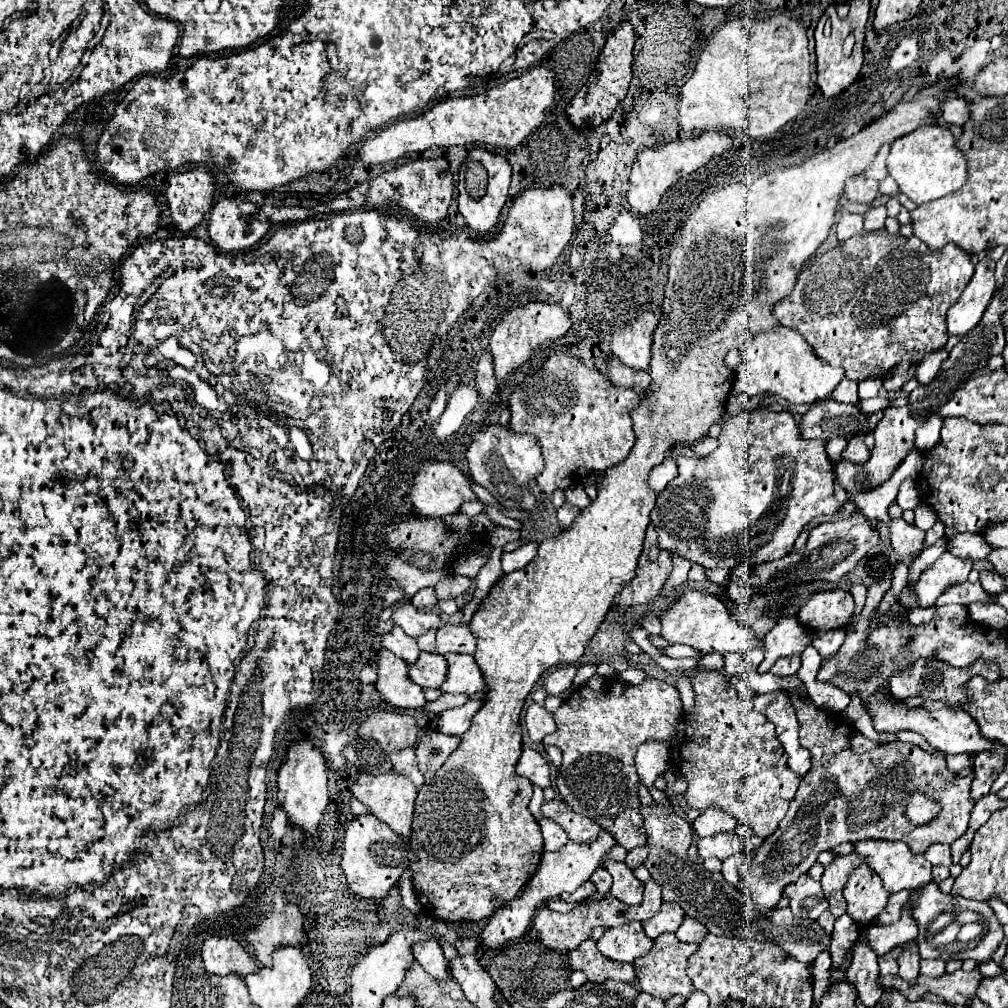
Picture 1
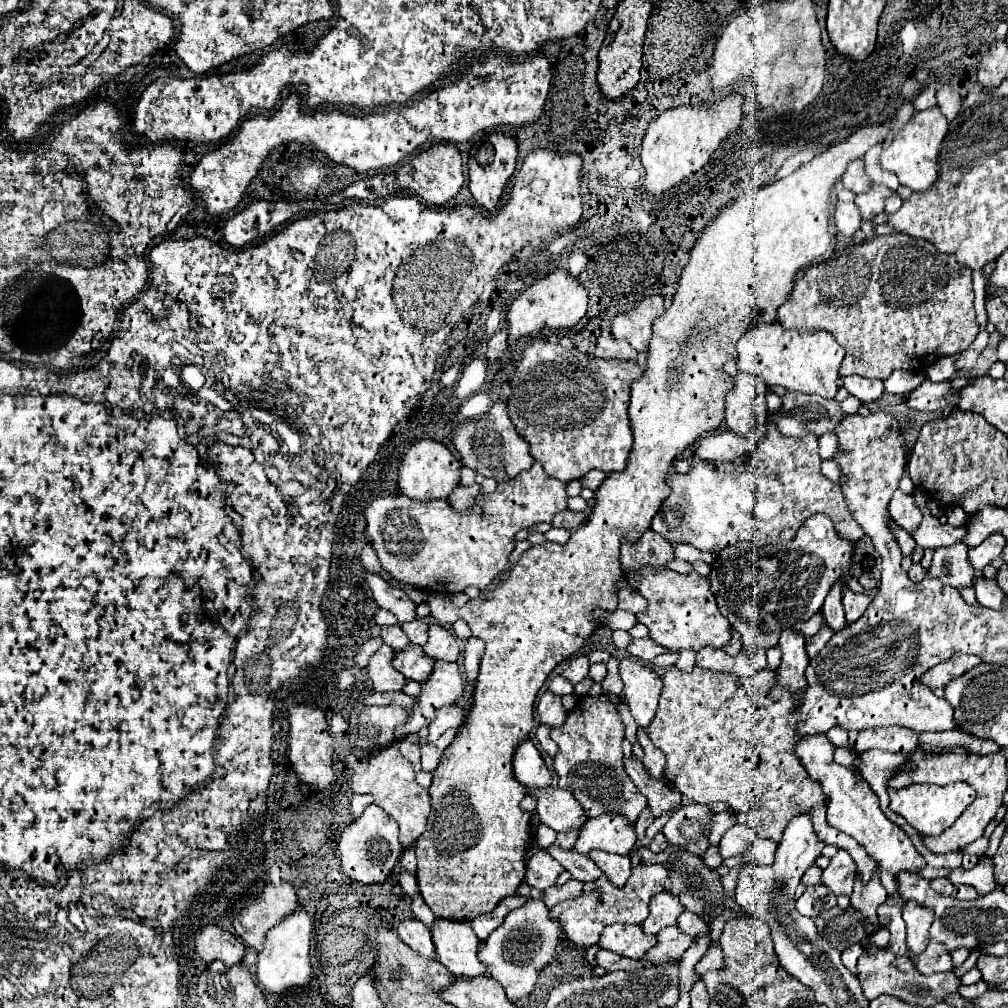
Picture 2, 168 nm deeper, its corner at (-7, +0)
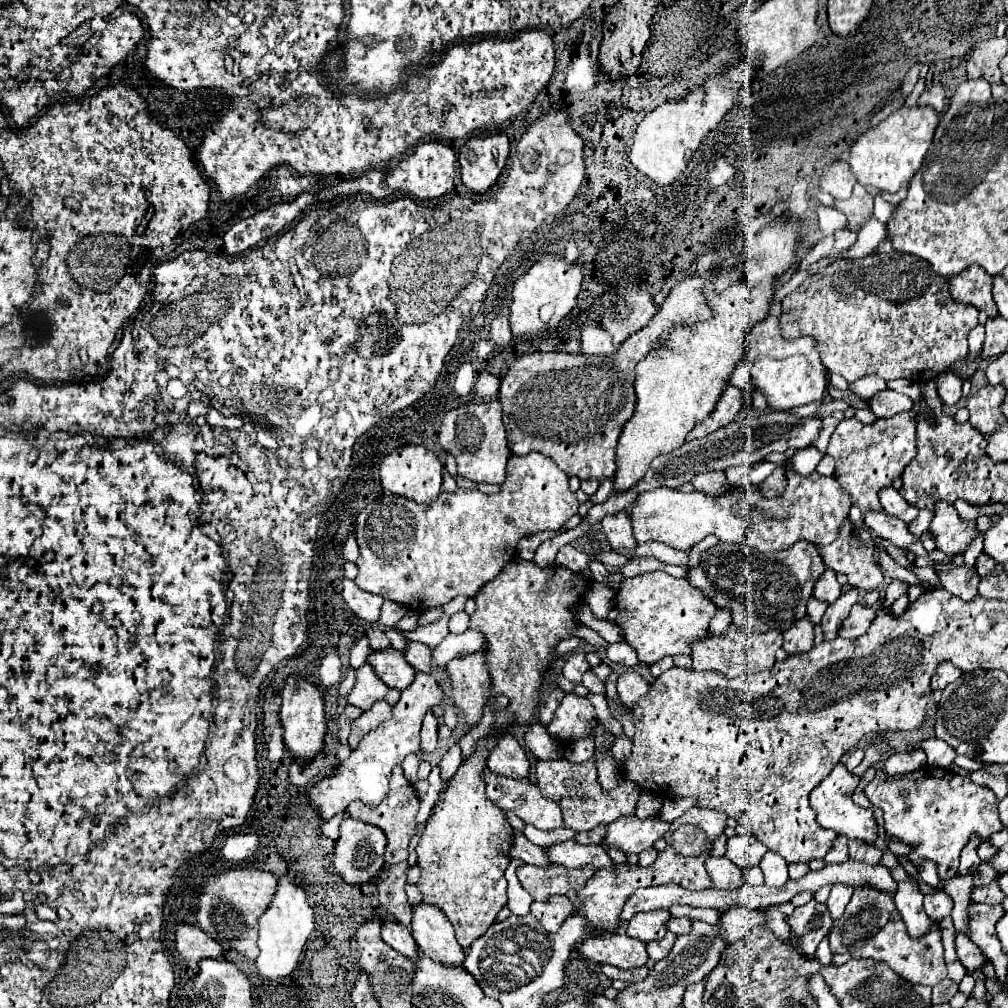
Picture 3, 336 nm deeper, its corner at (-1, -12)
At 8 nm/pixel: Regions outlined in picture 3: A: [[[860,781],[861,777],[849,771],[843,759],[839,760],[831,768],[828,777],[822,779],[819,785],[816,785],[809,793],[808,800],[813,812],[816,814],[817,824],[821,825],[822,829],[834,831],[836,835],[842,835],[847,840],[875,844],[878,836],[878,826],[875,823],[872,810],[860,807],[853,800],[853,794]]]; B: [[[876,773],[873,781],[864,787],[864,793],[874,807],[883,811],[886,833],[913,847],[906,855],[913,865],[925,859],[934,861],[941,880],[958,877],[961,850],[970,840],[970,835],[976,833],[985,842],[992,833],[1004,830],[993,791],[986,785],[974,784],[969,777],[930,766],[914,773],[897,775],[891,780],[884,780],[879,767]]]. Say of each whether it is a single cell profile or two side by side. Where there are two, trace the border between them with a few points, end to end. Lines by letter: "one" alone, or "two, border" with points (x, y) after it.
A: one
B: one

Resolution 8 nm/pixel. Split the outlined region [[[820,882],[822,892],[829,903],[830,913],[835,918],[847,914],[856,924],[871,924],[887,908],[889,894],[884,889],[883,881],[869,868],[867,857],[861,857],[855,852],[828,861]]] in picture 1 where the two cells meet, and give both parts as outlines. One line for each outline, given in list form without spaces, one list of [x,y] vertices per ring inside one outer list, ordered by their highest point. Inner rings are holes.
[[[855,852],[850,855],[835,857],[826,863],[820,879],[822,892],[829,903],[830,913],[835,918],[847,914],[847,901],[844,898],[844,886],[848,878],[864,864],[869,864],[867,857],[861,857]]]
[[[869,864],[852,873],[844,886],[843,895],[847,901],[847,915],[859,925],[875,922],[889,901],[883,881],[869,868]]]

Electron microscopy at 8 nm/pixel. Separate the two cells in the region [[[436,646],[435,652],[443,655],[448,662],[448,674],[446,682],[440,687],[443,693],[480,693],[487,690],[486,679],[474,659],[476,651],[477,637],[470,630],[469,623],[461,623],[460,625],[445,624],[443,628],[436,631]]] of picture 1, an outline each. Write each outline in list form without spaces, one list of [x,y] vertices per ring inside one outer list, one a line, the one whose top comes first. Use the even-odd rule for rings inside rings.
[[[469,623],[460,625],[445,624],[436,631],[435,652],[440,655],[446,653],[467,653],[473,655],[476,651],[477,637],[470,630]]]
[[[446,653],[448,674],[440,687],[443,693],[480,693],[487,690],[486,679],[473,655],[467,653]]]

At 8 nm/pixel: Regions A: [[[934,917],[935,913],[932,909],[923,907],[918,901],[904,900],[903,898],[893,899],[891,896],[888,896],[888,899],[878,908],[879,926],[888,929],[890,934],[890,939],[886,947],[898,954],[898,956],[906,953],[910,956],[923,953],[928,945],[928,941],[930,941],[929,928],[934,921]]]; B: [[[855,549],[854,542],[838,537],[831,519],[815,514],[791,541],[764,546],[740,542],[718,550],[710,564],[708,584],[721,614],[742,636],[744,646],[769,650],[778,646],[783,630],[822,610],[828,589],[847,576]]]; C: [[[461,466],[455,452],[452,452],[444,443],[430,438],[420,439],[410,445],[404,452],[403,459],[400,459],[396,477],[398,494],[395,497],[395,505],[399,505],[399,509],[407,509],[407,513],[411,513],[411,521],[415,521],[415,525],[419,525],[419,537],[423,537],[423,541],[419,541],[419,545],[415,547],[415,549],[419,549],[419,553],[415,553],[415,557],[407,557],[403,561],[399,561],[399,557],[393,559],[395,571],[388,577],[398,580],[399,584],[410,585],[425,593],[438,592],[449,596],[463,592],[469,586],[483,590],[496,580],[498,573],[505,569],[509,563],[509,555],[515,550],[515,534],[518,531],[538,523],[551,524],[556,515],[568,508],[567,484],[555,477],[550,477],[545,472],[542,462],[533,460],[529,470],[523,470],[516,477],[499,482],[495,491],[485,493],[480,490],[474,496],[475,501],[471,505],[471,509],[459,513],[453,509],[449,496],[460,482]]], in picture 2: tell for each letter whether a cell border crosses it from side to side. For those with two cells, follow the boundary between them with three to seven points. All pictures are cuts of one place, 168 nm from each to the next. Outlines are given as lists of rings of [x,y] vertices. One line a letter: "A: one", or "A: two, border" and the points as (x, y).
A: two, border (906, 900), (901, 908), (901, 915), (905, 924), (905, 946), (907, 952)
B: one
C: two, border (398, 492), (419, 500), (448, 498)

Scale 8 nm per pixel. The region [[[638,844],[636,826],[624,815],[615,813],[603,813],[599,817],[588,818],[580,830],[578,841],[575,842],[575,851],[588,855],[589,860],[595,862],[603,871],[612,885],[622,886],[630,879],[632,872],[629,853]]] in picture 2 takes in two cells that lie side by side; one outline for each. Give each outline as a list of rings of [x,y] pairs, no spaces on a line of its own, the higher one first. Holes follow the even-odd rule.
[[[603,813],[599,817],[588,818],[580,830],[575,851],[588,855],[591,850],[627,855],[638,844],[636,826],[624,815]]]
[[[594,849],[588,853],[588,857],[589,860],[595,862],[595,865],[599,866],[612,885],[622,886],[630,879],[632,864],[629,856]]]

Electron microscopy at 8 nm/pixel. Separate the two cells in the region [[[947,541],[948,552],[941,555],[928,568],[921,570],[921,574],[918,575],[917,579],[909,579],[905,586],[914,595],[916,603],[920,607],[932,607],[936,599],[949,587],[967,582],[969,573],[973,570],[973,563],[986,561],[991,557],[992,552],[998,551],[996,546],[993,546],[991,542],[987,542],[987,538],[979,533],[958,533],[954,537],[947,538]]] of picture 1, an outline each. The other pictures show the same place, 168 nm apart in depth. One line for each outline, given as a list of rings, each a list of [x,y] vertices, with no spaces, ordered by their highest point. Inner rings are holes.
[[[958,533],[947,538],[948,552],[961,560],[973,562],[986,561],[992,552],[998,551],[996,546],[987,542],[987,538],[979,533]]]
[[[949,552],[944,553],[928,568],[921,570],[917,579],[909,579],[905,587],[908,587],[920,607],[932,607],[949,587],[967,582],[973,563]]]

